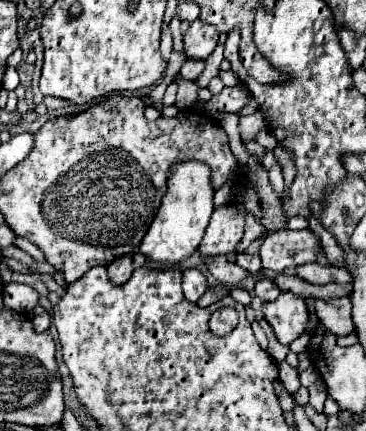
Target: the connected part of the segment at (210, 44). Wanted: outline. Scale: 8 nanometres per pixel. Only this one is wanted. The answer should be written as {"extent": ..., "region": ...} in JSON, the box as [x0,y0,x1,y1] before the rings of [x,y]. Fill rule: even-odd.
{"extent":[183,18,219,60],"region":[[[197,18],[195,22],[191,22],[189,30],[183,34],[183,42],[185,42],[187,58],[205,60],[213,52],[213,48],[217,46],[219,32],[213,24],[207,24]]]}

